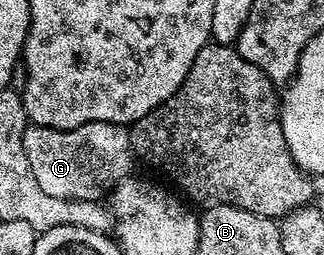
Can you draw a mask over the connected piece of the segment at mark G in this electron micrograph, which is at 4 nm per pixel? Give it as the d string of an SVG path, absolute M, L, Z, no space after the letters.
M93 122L75 130L30 124L24 132L24 152L28 155L28 164L32 164L36 184L40 184L48 196L68 200L102 202L131 177L133 170L130 169L136 165L129 129L117 122Z

